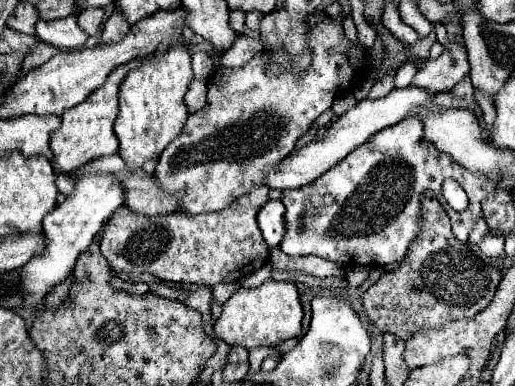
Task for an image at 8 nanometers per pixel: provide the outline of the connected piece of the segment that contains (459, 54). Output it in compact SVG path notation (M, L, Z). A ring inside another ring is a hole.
M449 43L439 59L425 61L425 65L413 77L411 87L421 87L429 95L435 95L441 91L451 91L467 75L469 61L465 47Z

